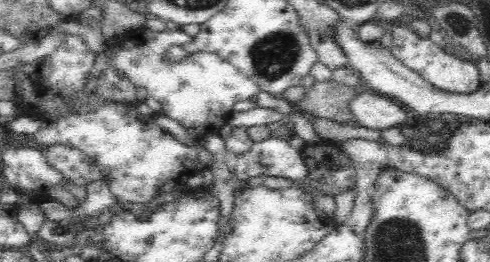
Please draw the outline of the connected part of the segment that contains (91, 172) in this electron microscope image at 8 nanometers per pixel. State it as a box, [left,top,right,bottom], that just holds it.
[44,144,105,186]

